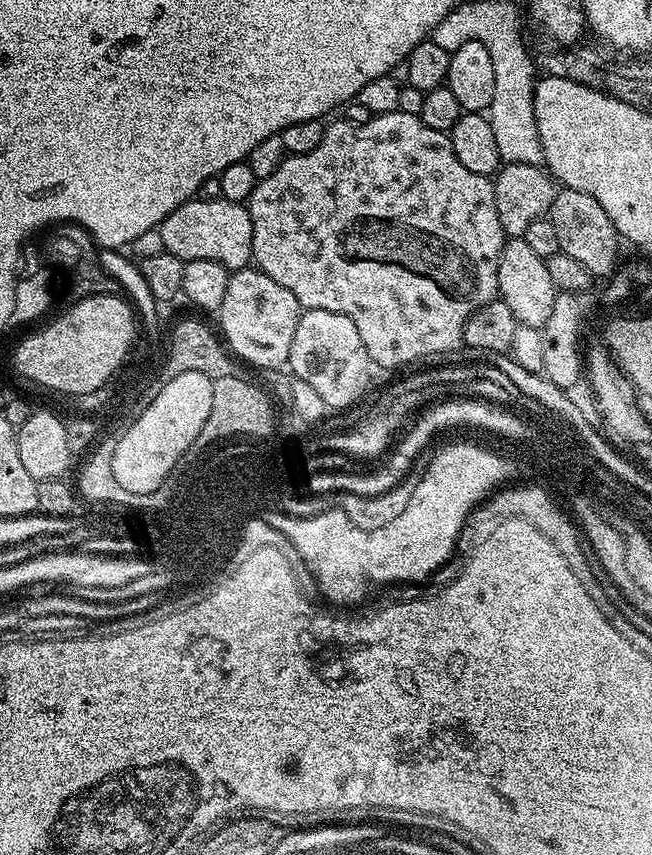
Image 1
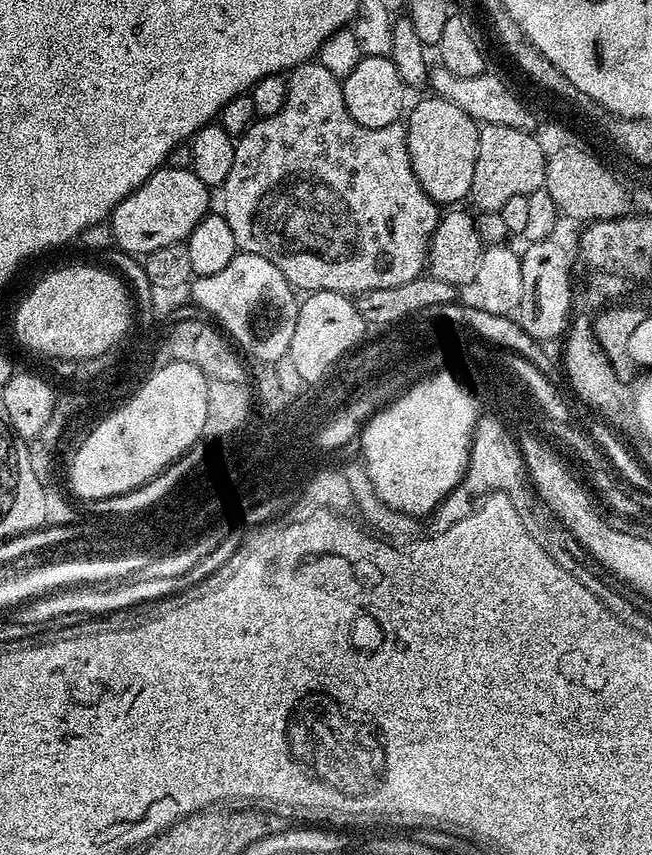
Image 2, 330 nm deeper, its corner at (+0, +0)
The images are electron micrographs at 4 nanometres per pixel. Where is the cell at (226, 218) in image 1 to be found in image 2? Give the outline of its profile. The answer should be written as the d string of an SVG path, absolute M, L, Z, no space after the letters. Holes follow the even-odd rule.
M165 166L160 168L154 174L150 174L150 178L146 178L146 182L137 192L130 193L112 211L110 223L115 247L121 252L127 252L130 256L139 257L150 250L159 250L161 246L170 246L187 241L188 235L194 230L194 226L198 226L198 222L202 222L204 217L209 215L208 196L210 196L210 189L192 173L191 167L173 168Z

